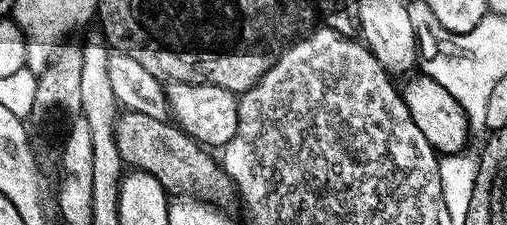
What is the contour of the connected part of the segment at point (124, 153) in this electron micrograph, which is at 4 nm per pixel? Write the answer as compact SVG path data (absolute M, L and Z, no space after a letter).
M123 111L113 121L112 127L116 150L120 150L123 165L130 170L152 174L152 178L156 178L156 182L160 182L167 193L197 196L215 206L225 205L230 192L232 196L232 182L221 163L215 157L213 160L210 157L213 155L205 147L169 119L161 120L150 118L147 114Z

